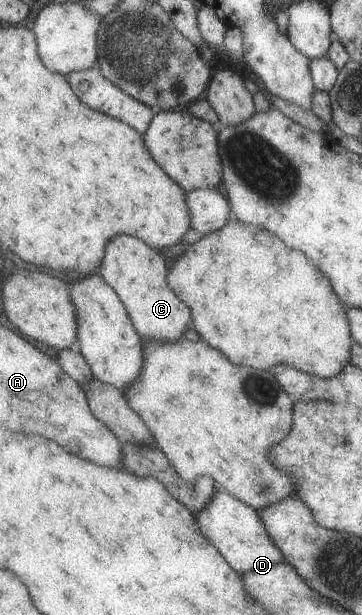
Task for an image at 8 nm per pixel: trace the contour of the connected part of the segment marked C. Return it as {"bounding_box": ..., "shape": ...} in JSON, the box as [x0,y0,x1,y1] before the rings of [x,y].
{"bounding_box":[98,233,193,341],"shape":[[[125,233],[115,235],[111,245],[107,245],[107,257],[103,257],[103,265],[98,272],[122,298],[135,327],[144,339],[179,341],[187,333],[189,325],[193,325],[191,308],[169,285],[169,269],[165,257],[149,247],[143,239]]]}

